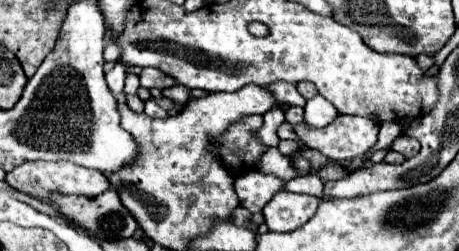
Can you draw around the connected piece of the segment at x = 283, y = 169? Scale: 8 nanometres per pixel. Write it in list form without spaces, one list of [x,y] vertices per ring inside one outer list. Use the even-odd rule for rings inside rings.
[[[270,147],[270,149],[260,157],[256,169],[262,171],[262,173],[274,173],[274,175],[278,175],[278,177],[284,179],[284,181],[290,181],[290,179],[298,177],[298,171],[292,169],[290,159],[284,157],[276,147]]]

